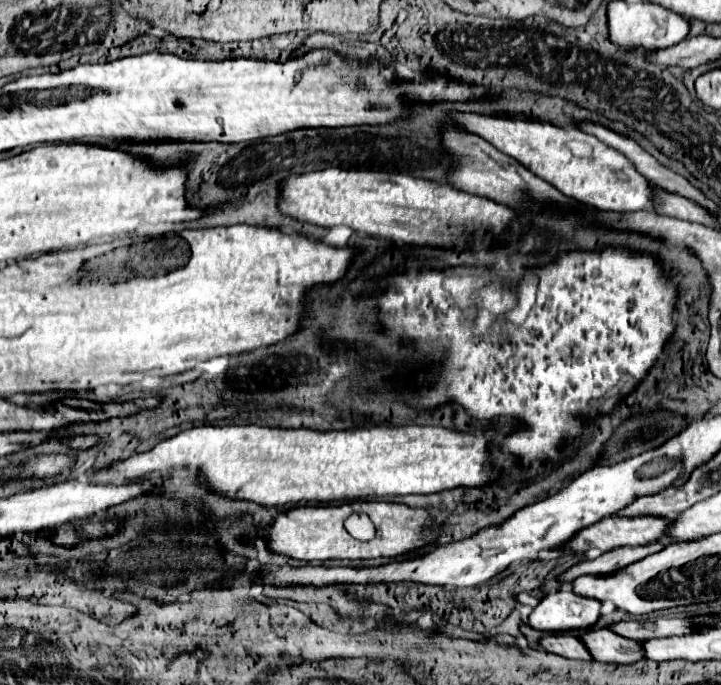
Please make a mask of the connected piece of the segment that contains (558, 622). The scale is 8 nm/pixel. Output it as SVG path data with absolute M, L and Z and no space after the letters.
M558 591L540 601L530 613L528 625L538 631L584 631L596 625L600 607L602 603L596 599L574 595L574 591Z

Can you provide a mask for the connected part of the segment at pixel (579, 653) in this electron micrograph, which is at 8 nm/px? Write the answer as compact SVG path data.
M546 635L540 641L542 649L562 655L566 659L584 659L584 661L594 661L594 657L590 657L588 647L584 647L582 639L578 639L576 635Z

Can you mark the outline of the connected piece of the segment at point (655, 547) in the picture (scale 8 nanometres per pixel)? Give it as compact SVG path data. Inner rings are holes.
M654 541L654 543L648 543L648 545L642 545L642 547L618 547L618 549L612 549L592 561L584 561L580 565L574 565L572 569L568 569L566 573L560 575L560 581L566 585L570 585L570 581L574 581L578 575L610 575L630 563L636 563L638 559L644 559L646 555L652 555L652 553L658 553L664 549L664 543L662 541Z

